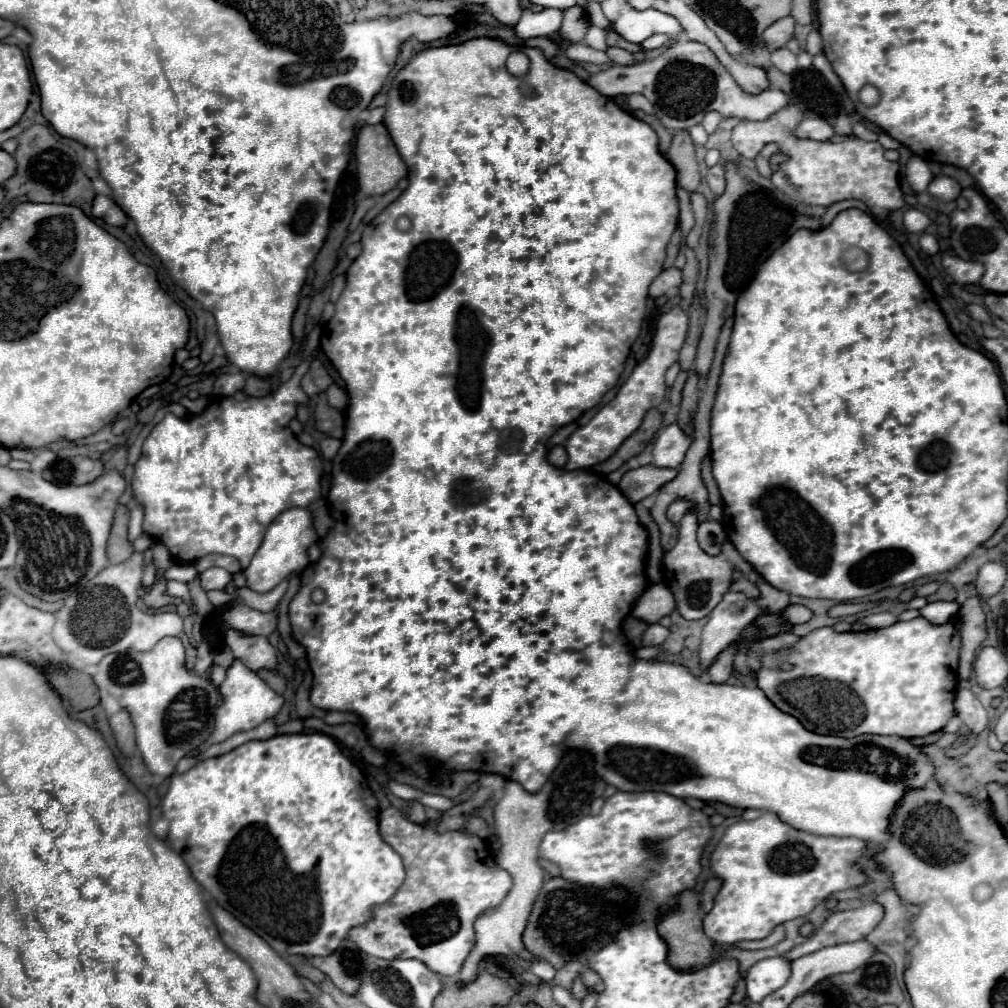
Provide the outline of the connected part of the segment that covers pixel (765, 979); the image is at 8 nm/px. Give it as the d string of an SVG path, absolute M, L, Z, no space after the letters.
M767 958L753 964L745 974L747 1000L761 1002L765 996L781 988L789 978L789 960Z

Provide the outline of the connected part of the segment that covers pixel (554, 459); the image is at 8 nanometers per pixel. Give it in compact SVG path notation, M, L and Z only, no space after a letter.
M563 446L551 448L551 450L549 450L549 462L551 462L553 466L557 466L557 468L563 468L565 462L567 462L567 452L565 452L565 448L563 448Z

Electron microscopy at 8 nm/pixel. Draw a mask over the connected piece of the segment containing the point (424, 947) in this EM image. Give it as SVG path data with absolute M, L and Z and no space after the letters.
M397 808L381 810L379 828L383 840L403 856L407 878L397 896L373 912L369 924L349 932L349 940L375 958L417 958L441 976L457 974L475 948L475 920L503 902L511 888L511 876L497 868L481 838L463 832L437 834L435 828L409 822Z

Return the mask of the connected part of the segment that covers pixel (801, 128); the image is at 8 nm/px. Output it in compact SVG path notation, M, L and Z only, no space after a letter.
M807 118L797 126L797 136L813 140L831 140L835 136L835 128L823 118Z

